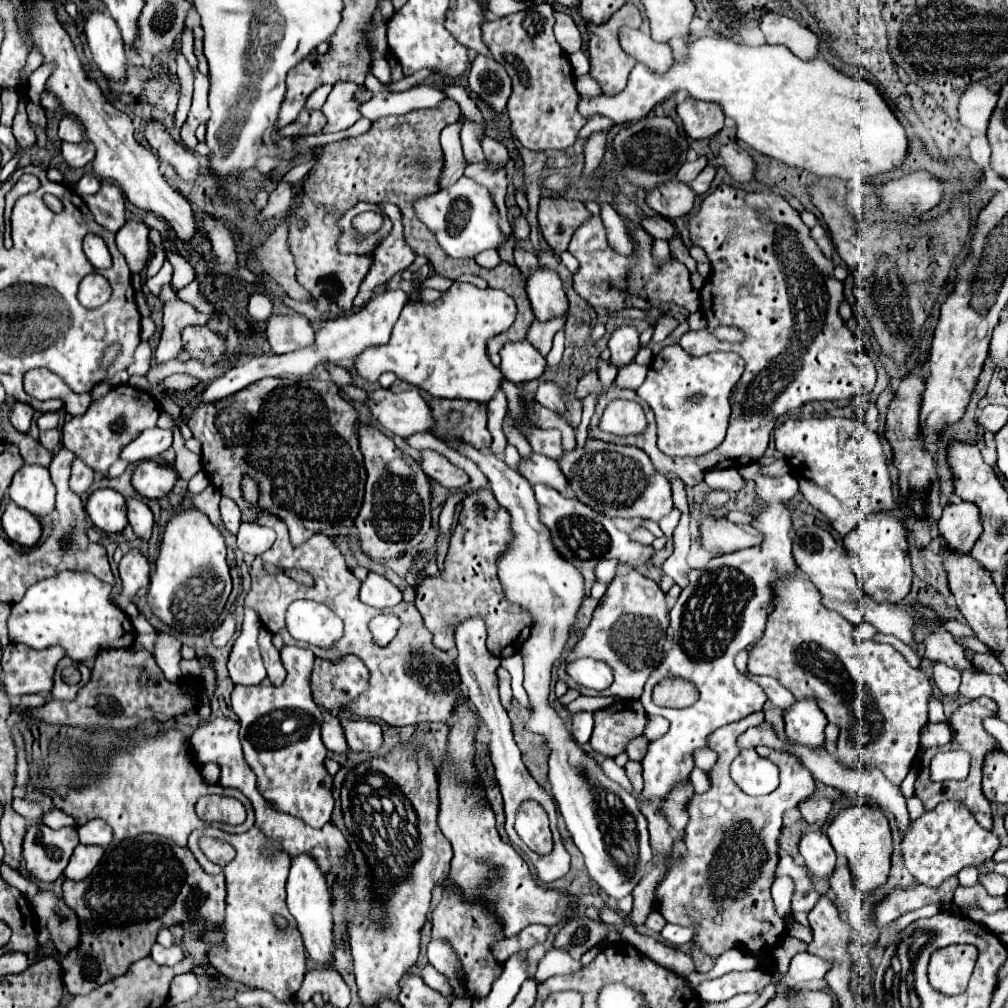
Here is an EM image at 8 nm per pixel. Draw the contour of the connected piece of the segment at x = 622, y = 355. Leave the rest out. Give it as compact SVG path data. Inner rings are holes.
M624 324L620 326L612 336L610 336L610 342L608 342L608 348L612 352L612 364L614 366L626 366L634 360L634 356L638 354L640 350L640 340L638 340L638 330L632 326L632 324Z

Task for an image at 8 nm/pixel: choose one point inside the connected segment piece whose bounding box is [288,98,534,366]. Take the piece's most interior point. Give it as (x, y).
(380, 166)

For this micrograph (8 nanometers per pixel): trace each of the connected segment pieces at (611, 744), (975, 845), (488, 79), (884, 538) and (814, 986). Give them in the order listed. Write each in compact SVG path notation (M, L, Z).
M616 700L612 706L594 714L590 746L596 754L618 756L624 746L642 734L646 724L644 706L638 700Z
M954 800L940 802L934 810L924 812L918 820L912 820L910 830L906 830L900 844L906 868L926 886L938 886L942 880L956 876L966 866L980 866L990 860L998 848L998 838L992 832L982 830L982 826L974 822L974 814L970 814L962 802Z
M478 54L472 60L468 86L470 92L486 102L496 114L506 112L506 102L510 98L510 78L494 58Z
M902 506L900 510L892 510L888 514L872 514L866 518L854 532L844 538L846 554L850 558L852 572L862 580L864 592L874 598L874 602L894 602L898 604L910 592L912 584L912 566L908 558L908 544L906 544L906 528L902 524L912 512Z
M802 952L802 954L794 956L794 960L790 964L790 970L784 976L784 980L786 980L788 986L811 991L822 990L828 992L824 974L832 966L834 966L834 962L830 962L830 960L824 960L820 956L810 954L810 952Z

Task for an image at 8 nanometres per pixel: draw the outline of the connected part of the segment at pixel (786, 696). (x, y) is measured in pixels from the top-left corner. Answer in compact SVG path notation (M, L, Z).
M758 676L758 678L754 678L754 680L764 688L764 692L768 694L768 700L772 700L774 706L778 706L780 710L786 710L786 708L794 702L794 696L790 694L790 690L786 690L776 678Z

